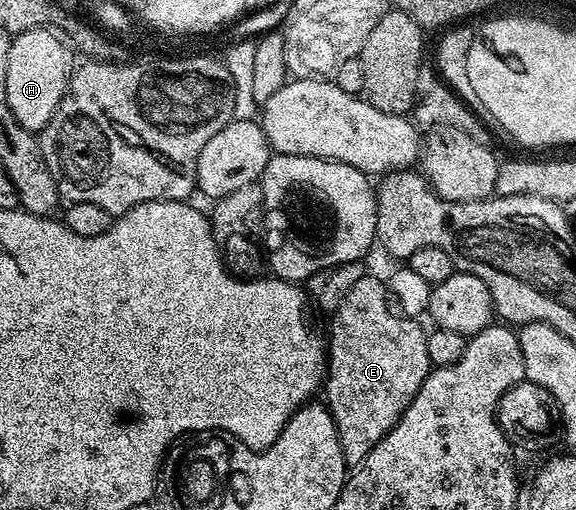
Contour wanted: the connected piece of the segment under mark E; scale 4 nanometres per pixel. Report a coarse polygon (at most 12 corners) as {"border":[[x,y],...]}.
{"border":[[366,272],[332,311],[324,401],[355,468],[431,369]]}

